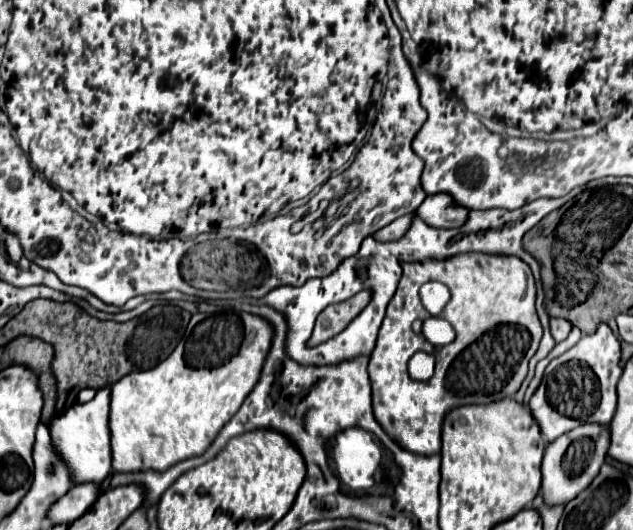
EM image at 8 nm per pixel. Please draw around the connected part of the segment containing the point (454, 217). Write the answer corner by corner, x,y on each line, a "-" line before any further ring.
429,195
417,209
417,215
421,215
421,219
431,227
455,229
455,227
465,225
469,211
453,203
449,195

